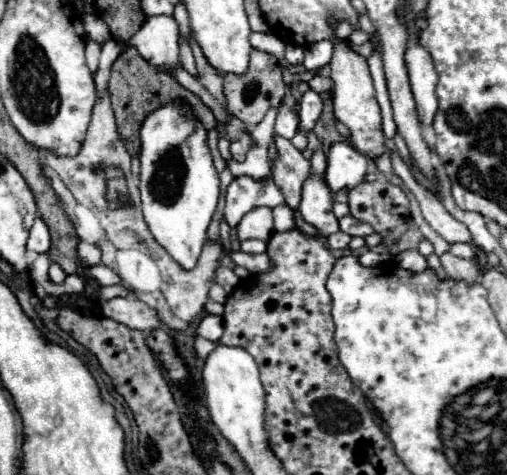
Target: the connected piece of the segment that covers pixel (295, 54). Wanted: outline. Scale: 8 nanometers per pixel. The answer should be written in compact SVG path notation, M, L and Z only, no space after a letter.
M288 44L288 46L286 46L286 60L288 60L288 64L292 64L292 66L302 66L304 50L302 50L300 46Z

